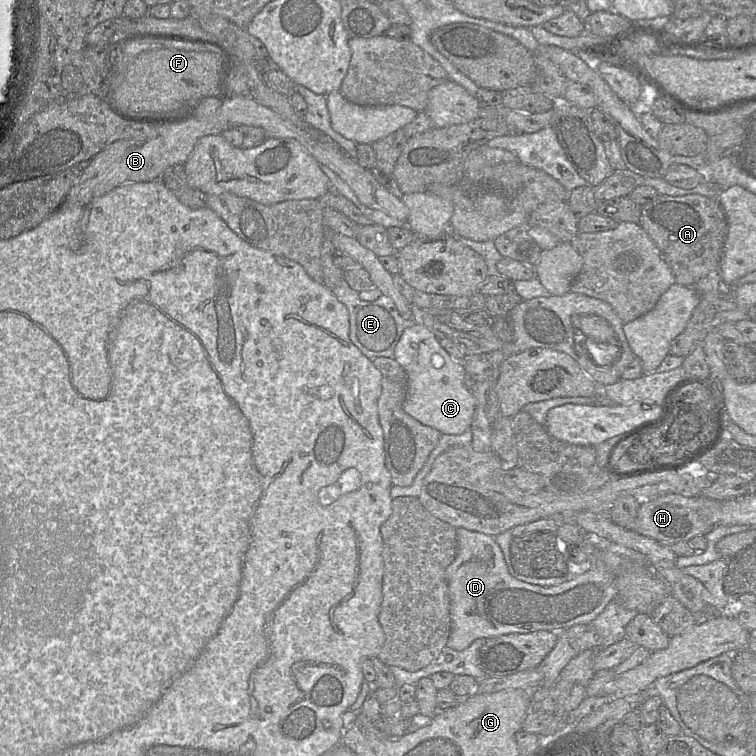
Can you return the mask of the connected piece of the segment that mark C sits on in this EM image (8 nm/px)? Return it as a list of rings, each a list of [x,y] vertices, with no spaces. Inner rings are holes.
[[[419,322],[407,327],[395,347],[394,359],[407,374],[403,409],[408,415],[441,434],[460,435],[471,429],[476,399],[465,385],[464,365],[443,349],[433,332]]]

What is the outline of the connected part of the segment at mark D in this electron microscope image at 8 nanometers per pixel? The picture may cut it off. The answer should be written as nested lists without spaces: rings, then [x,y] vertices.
[[[456,528],[457,552],[453,562],[446,569],[449,589],[449,611],[451,618],[447,646],[462,651],[476,639],[492,638],[512,633],[530,633],[545,630],[555,633],[568,630],[578,624],[592,622],[614,599],[618,597],[615,576],[601,561],[596,561],[587,572],[557,586],[533,585],[514,578],[508,570],[503,552],[493,536]]]

